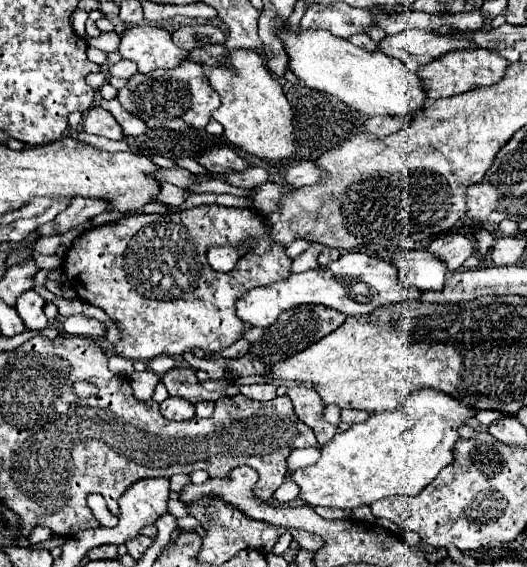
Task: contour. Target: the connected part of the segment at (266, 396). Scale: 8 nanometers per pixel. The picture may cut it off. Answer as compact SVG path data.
M254 384L254 386L240 386L240 392L248 396L250 400L266 402L276 396L276 386L274 384Z

